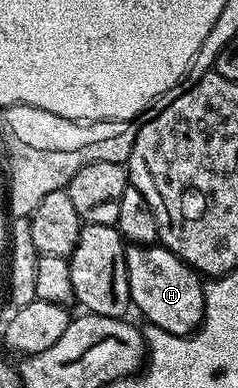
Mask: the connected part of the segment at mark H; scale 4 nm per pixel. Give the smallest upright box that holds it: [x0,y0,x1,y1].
[126,244,206,334]

